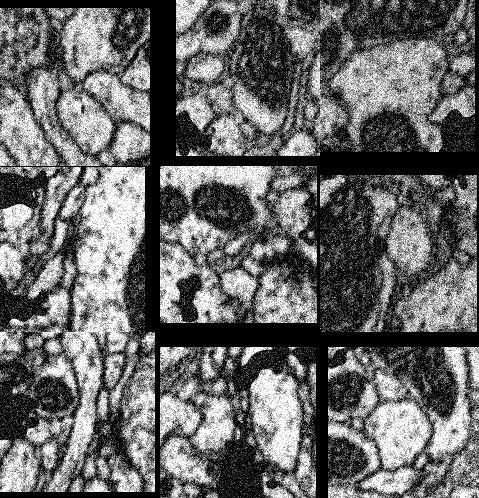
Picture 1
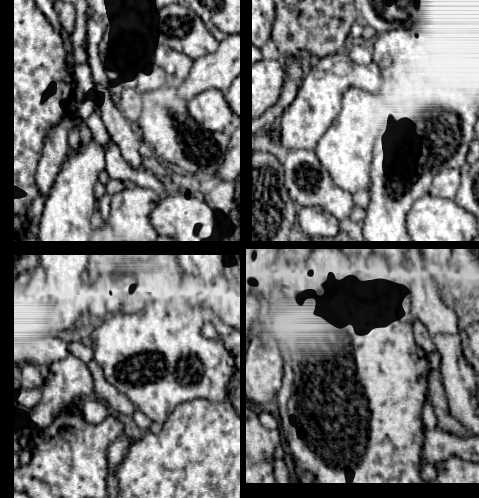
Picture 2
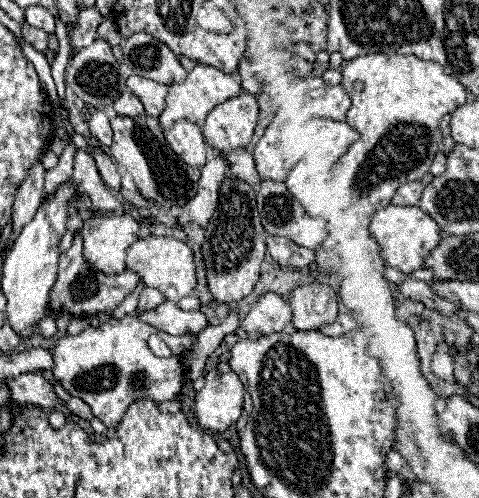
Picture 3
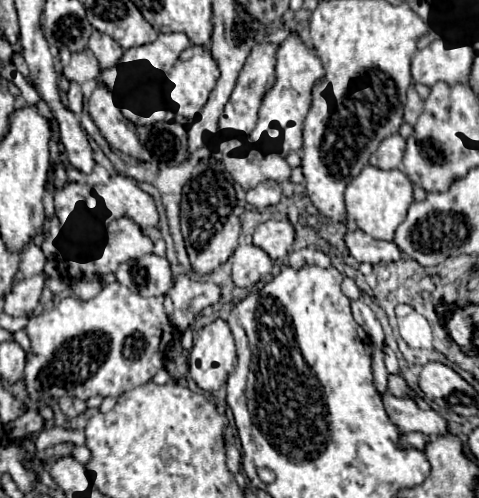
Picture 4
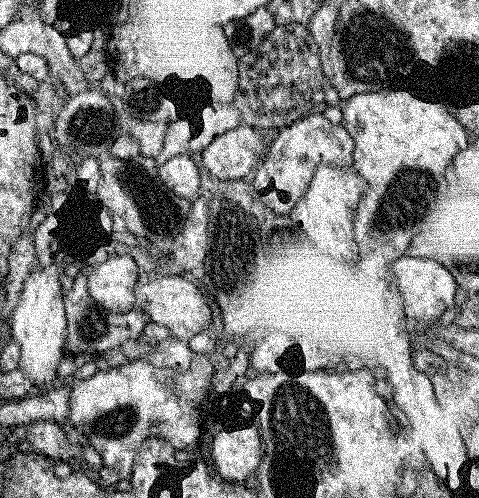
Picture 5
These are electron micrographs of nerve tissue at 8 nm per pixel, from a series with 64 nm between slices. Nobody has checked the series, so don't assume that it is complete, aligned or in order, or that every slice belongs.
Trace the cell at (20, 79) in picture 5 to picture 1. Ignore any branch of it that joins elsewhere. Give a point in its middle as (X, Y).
(114, 364)

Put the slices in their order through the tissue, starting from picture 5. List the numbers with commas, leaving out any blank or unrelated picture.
5, 3, 2, 1, 4

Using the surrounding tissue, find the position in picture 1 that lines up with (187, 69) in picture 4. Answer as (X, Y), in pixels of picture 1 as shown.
(91, 112)

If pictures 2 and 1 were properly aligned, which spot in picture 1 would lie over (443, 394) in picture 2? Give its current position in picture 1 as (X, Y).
(55, 259)

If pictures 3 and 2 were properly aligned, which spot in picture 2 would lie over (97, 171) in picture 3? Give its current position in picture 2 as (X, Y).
(117, 145)

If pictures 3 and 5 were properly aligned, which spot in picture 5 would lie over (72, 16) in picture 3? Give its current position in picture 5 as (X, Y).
(66, 63)

